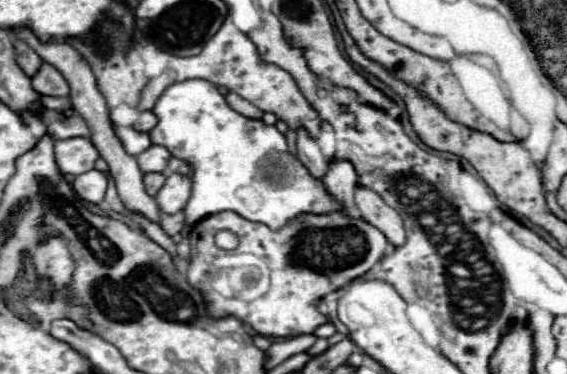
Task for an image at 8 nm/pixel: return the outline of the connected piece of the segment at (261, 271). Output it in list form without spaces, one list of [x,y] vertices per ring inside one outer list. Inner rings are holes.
[[[221,211],[197,223],[191,229],[189,241],[191,241],[191,263],[187,267],[187,281],[201,291],[209,315],[213,319],[237,315],[243,323],[251,325],[263,337],[293,337],[313,333],[319,325],[327,323],[327,317],[317,313],[315,309],[317,301],[323,295],[337,291],[343,285],[351,283],[353,279],[365,275],[381,259],[381,253],[387,247],[387,239],[381,231],[377,231],[363,219],[353,219],[339,211],[327,215],[309,215],[309,213],[299,215],[297,219],[291,219],[281,231],[271,231],[263,223],[241,219],[233,211]],[[221,229],[229,229],[239,237],[237,249],[223,251],[213,243],[215,233]],[[291,257],[313,257],[313,267],[309,267],[307,263],[293,263]]]

